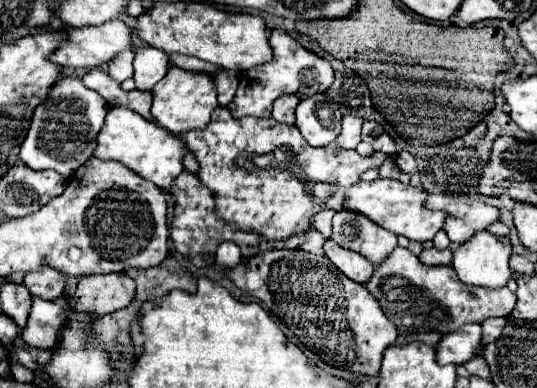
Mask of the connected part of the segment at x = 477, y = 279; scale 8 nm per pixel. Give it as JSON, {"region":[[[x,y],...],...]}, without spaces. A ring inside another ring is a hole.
{"region":[[[480,231],[474,235],[470,241],[462,243],[460,247],[454,249],[452,257],[452,267],[458,273],[458,279],[466,285],[478,285],[486,289],[500,289],[506,287],[506,283],[512,279],[512,269],[508,265],[512,255],[512,245],[508,237],[496,237],[488,231]]]}

